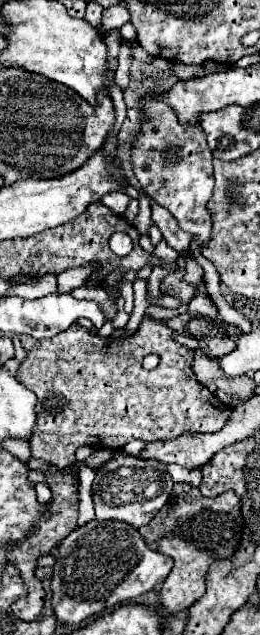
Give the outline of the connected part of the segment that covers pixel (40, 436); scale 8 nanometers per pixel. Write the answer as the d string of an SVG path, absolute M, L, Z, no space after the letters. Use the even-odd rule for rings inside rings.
M145 317L141 327L131 337L99 337L89 333L79 323L73 323L53 339L33 339L21 335L21 343L27 349L27 359L21 363L17 381L29 387L37 395L37 427L29 439L33 457L43 459L59 469L75 463L75 451L83 445L93 449L123 449L133 439L163 441L175 439L186 432L219 431L231 415L231 407L221 403L207 387L203 387L193 375L193 349L173 339L173 329L153 317ZM157 353L161 363L153 371L143 369L143 357Z

